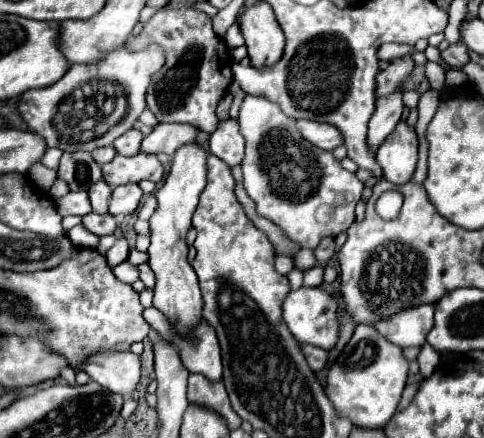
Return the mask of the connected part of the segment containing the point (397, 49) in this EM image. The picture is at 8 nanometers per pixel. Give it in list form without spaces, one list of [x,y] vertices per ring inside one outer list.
[[[387,43],[381,46],[378,50],[379,59],[383,59],[387,54],[390,54],[390,59],[404,56],[404,55],[413,55],[416,52],[414,46],[406,44],[396,44],[396,43]]]

